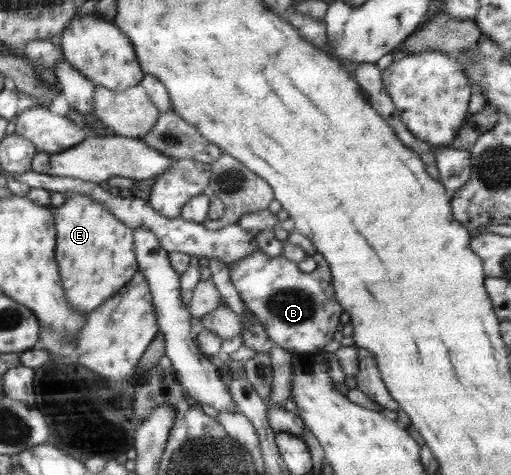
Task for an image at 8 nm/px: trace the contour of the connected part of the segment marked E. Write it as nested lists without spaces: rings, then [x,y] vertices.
[[[82,193],[66,198],[64,203],[60,207],[53,208],[53,211],[55,214],[55,228],[57,230],[55,259],[59,267],[59,274],[63,283],[64,293],[67,295],[69,304],[71,304],[71,306],[73,306],[77,312],[88,314],[92,310],[95,310],[98,306],[101,306],[106,300],[109,300],[114,294],[117,294],[117,292],[120,291],[120,288],[123,288],[139,271],[133,249],[133,229],[126,226],[123,223],[123,220],[114,217],[114,215],[110,213],[110,210],[106,209],[106,207],[104,207],[100,201],[96,201],[96,199],[92,199],[88,197],[88,195],[84,195]]]

